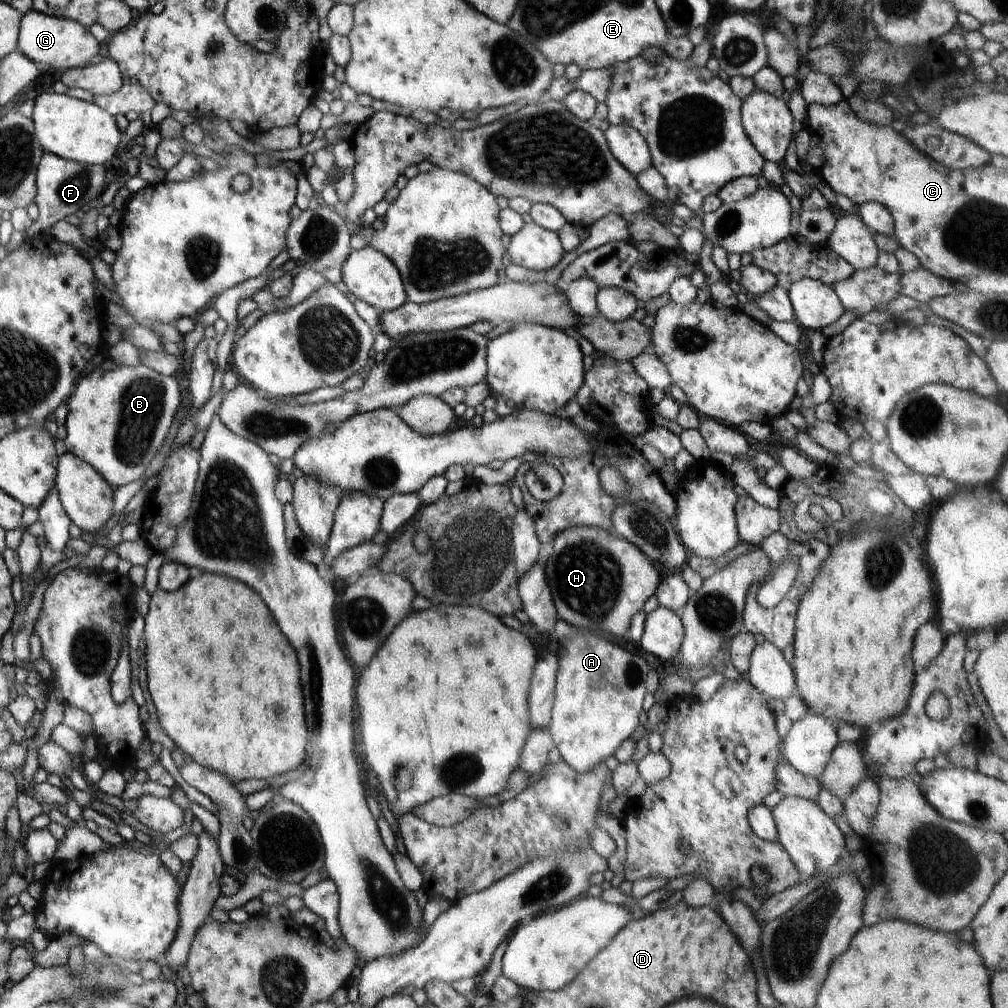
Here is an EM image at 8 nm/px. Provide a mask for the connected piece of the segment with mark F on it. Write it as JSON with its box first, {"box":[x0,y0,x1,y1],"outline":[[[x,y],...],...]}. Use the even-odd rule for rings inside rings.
{"box":[26,153,107,238],"outline":[[[45,153],[39,161],[36,172],[37,196],[35,204],[39,210],[39,217],[26,232],[27,238],[52,232],[54,226],[60,222],[65,222],[66,216],[70,214],[80,215],[93,200],[99,199],[106,190],[107,167],[80,164],[51,153]]]}

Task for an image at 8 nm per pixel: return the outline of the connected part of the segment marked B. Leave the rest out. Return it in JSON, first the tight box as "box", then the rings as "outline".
{"box":[55,363,181,487],"outline":[[[112,363],[111,370],[103,370],[101,367],[96,367],[93,372],[86,374],[86,376],[78,382],[78,386],[76,386],[74,394],[72,394],[70,396],[70,400],[68,400],[68,416],[66,416],[65,424],[68,436],[66,440],[62,442],[56,440],[55,446],[58,450],[58,454],[62,454],[62,452],[66,450],[74,454],[76,457],[79,457],[81,460],[84,460],[89,466],[92,466],[105,479],[105,481],[109,483],[110,486],[114,485],[122,487],[123,485],[128,485],[129,483],[140,479],[144,475],[144,472],[148,469],[151,461],[163,444],[169,428],[172,426],[175,413],[177,413],[178,408],[181,407],[181,393],[178,375],[163,376],[162,374],[159,374],[158,372],[155,372],[143,365],[134,367],[119,365],[115,367],[114,365],[115,364]]]}

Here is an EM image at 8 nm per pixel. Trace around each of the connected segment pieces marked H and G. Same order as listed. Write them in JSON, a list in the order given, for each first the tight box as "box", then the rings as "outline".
[{"box":[543,526,664,636],"outline":[[[574,526],[564,530],[556,534],[552,548],[552,554],[543,570],[558,616],[578,628],[610,632],[614,636],[628,636],[632,617],[644,609],[645,602],[656,593],[660,585],[664,573],[658,566],[640,548],[636,548],[622,536],[610,534],[596,526]]]},{"box":[18,10,103,71],"outline":[[[34,10],[24,14],[20,22],[18,51],[35,64],[63,71],[84,67],[99,59],[102,47],[103,44],[98,43],[82,24],[63,17],[52,17]]]}]

